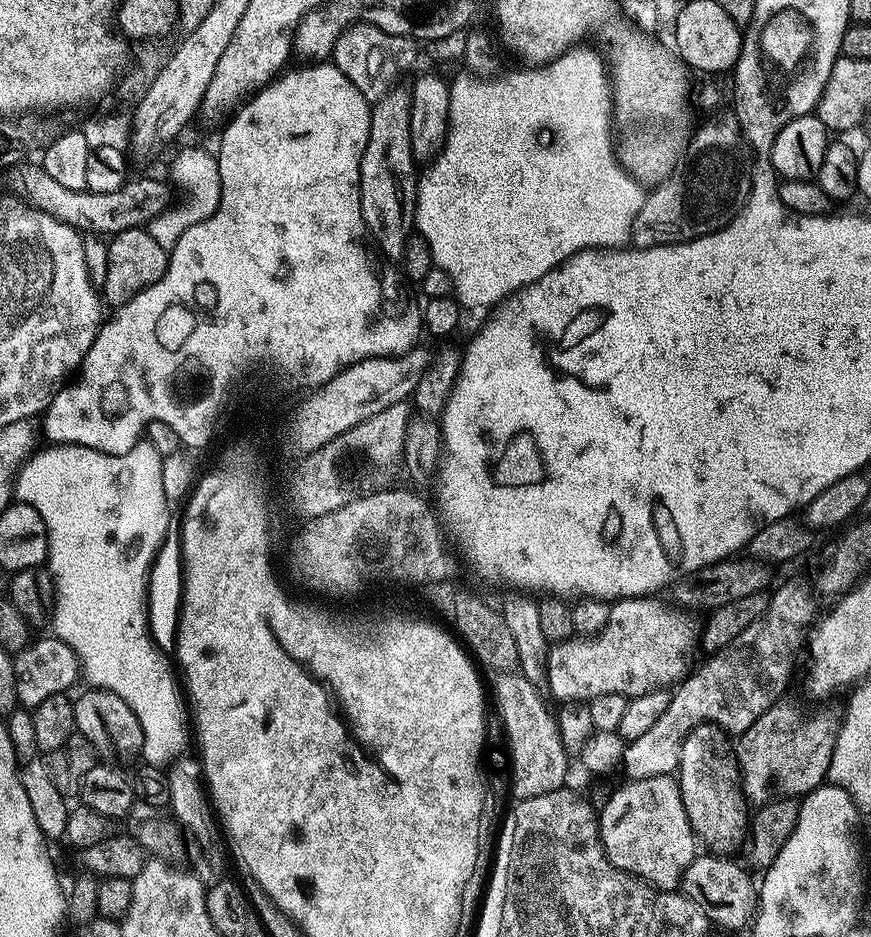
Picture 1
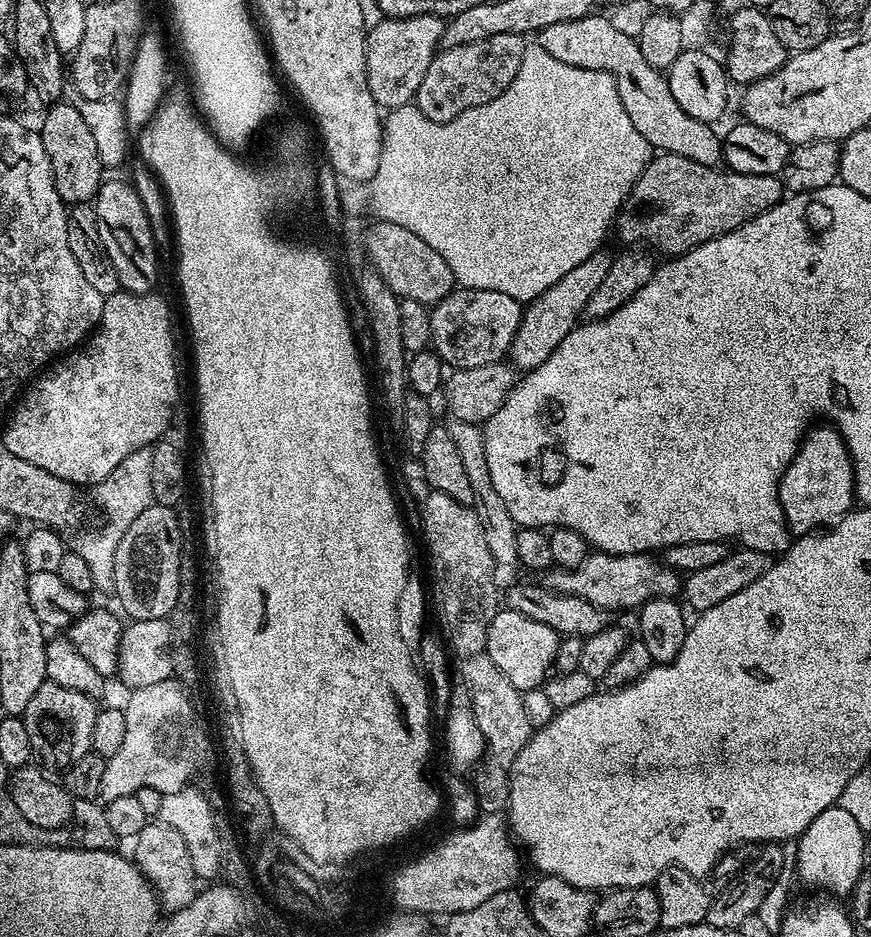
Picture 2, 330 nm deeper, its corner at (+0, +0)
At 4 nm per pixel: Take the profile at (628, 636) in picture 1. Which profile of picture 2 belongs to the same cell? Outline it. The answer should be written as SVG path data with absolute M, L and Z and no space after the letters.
M500 610L490 622L486 651L494 666L498 666L498 670L506 674L506 679L523 694L531 688L541 687L544 681L549 679L561 639L560 633L542 622L534 622L534 618L526 614Z

